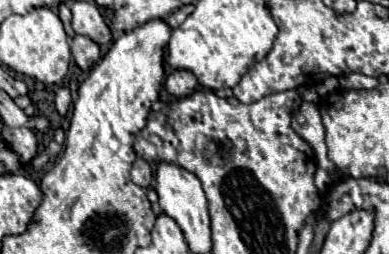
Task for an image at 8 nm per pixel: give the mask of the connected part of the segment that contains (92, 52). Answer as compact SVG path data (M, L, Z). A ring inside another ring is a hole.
M75 35L73 43L71 43L71 53L73 53L77 67L81 67L83 71L91 69L101 59L99 45L95 41L91 41L89 37L83 37L83 35Z

